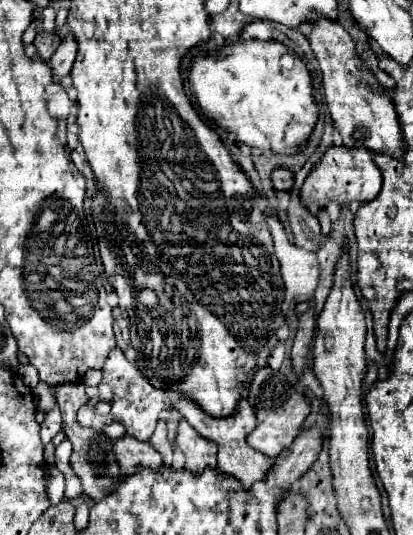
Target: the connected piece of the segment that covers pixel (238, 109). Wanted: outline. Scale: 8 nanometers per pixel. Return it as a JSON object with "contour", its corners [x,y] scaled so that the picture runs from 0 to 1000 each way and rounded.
{"contour":[[[571,77],[523,99],[470,107],[460,129],[460,163],[470,181],[479,185],[484,204],[504,222],[513,222],[528,237],[571,249],[581,267],[615,279],[659,282],[678,290],[712,290],[741,275],[755,241],[770,226],[770,200],[760,193],[746,125],[722,103],[712,107],[712,99],[673,77]]]}

